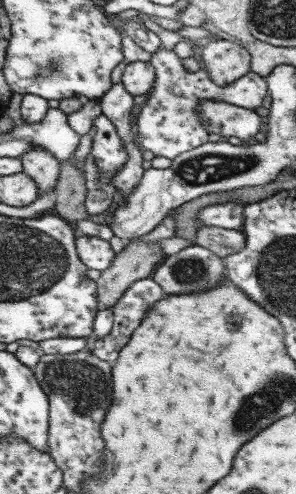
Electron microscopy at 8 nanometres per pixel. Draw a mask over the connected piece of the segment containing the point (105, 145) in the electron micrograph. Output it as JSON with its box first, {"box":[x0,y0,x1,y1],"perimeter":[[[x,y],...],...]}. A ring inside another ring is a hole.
{"box":[90,114,129,171],"perimeter":[[[101,114],[93,121],[92,128],[94,135],[90,152],[100,171],[121,171],[129,159],[129,151],[119,137],[116,125],[105,114]]]}

